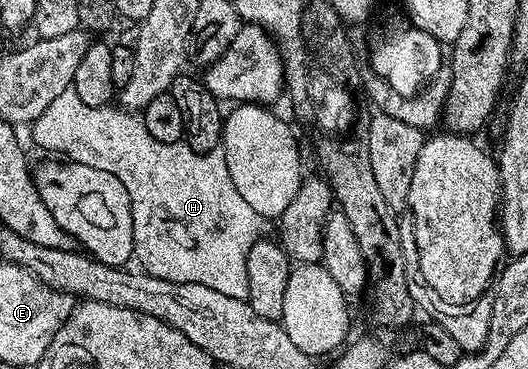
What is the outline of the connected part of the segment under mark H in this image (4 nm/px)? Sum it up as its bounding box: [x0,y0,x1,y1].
[30,88,266,301]

